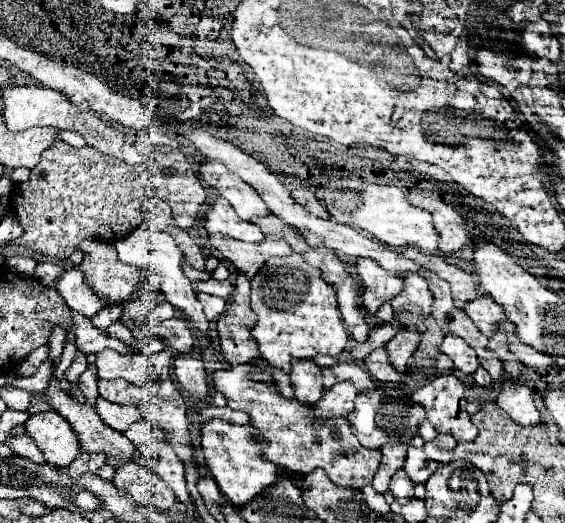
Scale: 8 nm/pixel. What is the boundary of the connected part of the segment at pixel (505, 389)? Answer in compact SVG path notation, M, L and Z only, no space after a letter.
M503 381L501 391L495 403L519 425L537 425L539 411L535 407L535 393L533 389L521 385L519 381Z

